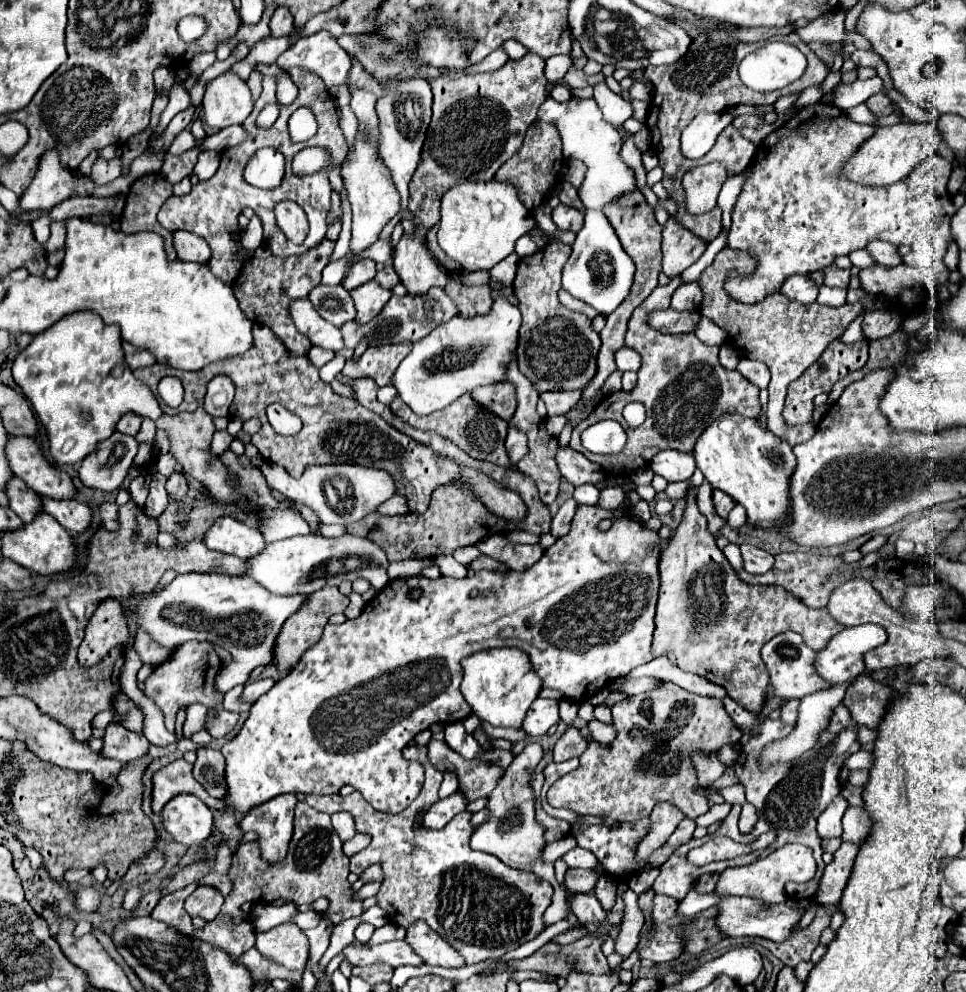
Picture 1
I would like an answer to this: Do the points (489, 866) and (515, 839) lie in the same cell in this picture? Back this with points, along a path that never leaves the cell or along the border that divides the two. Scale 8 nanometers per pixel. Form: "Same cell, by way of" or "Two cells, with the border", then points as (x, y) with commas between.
Two cells, with the border (476, 827), (475, 832), (470, 837), (470, 847), (473, 850), (492, 854), (505, 864), (511, 866), (511, 868), (528, 869), (528, 871), (536, 875)

